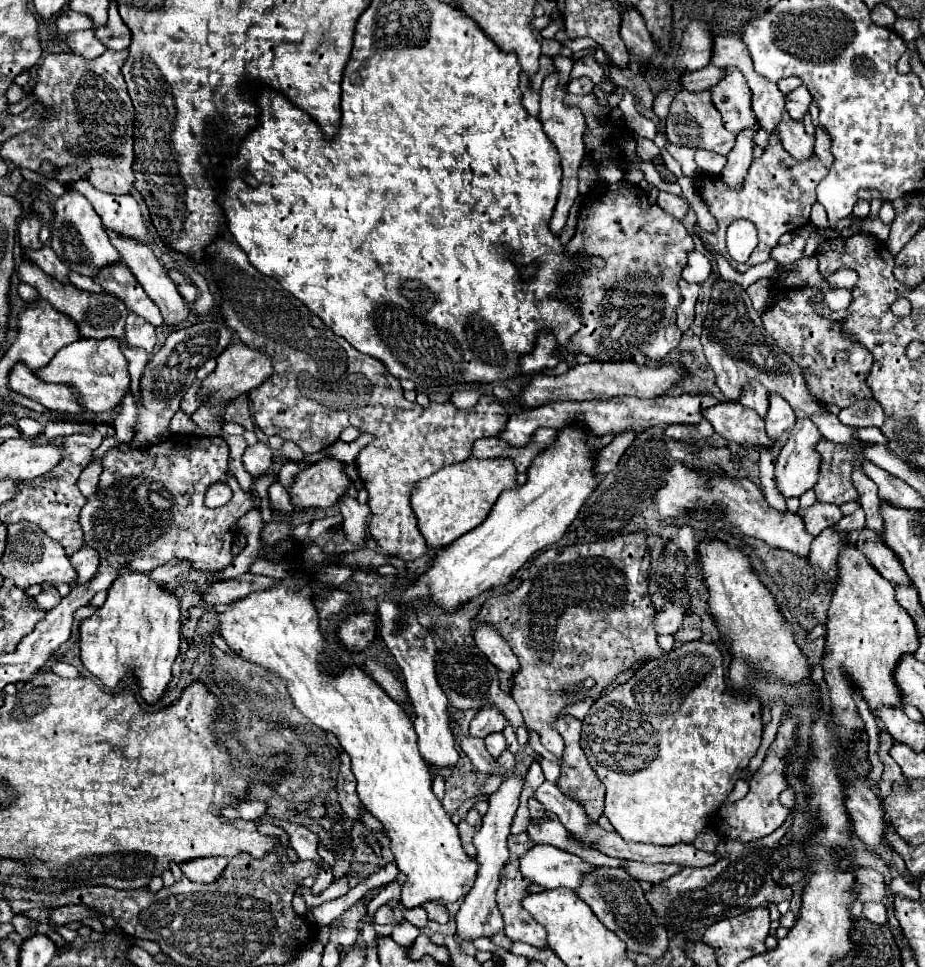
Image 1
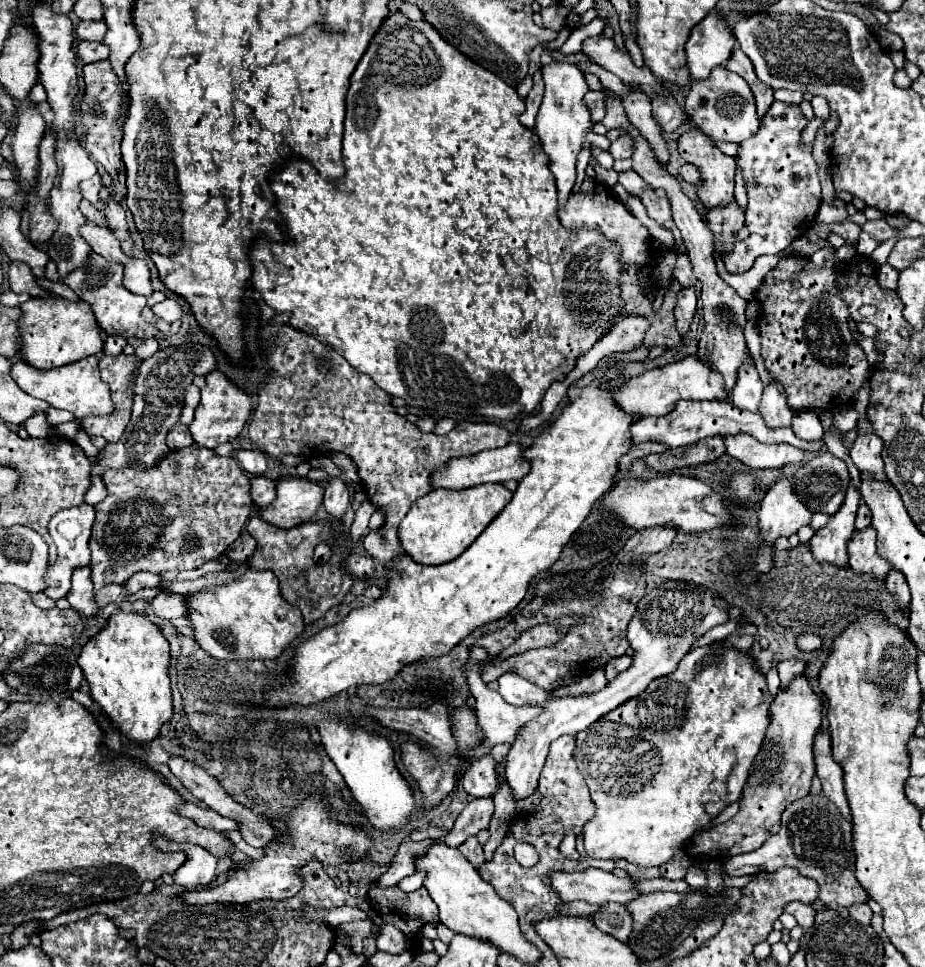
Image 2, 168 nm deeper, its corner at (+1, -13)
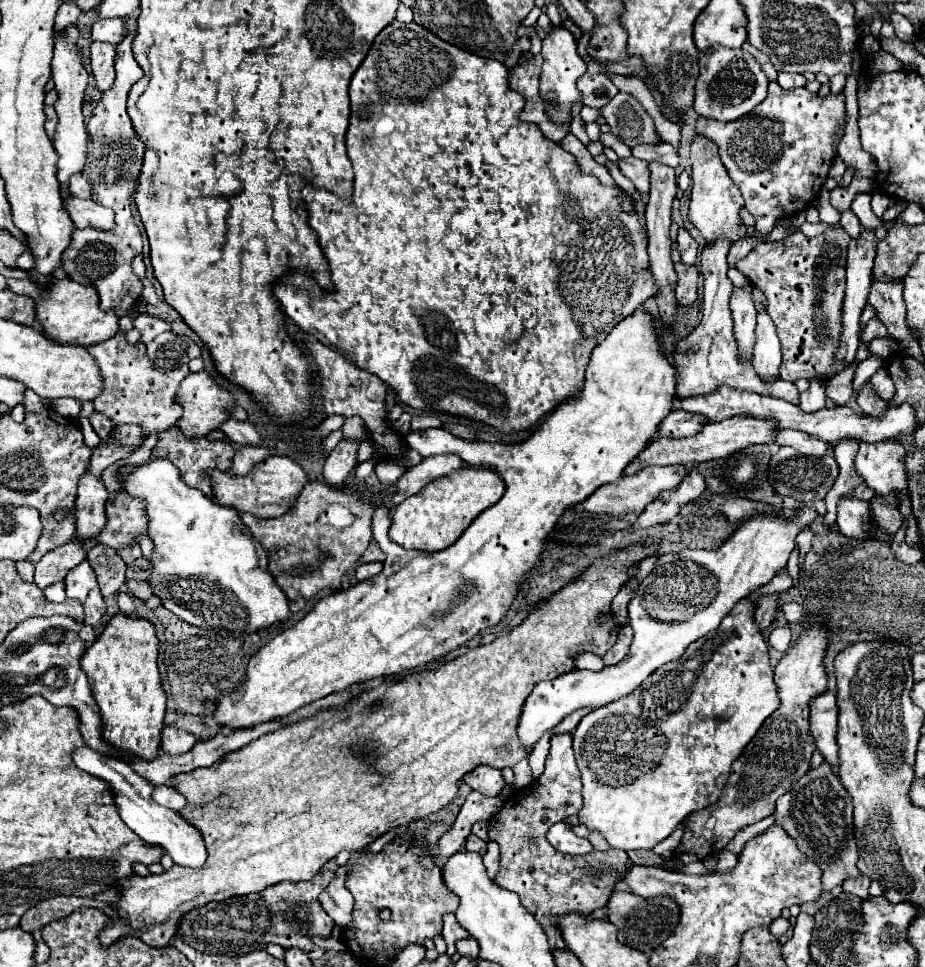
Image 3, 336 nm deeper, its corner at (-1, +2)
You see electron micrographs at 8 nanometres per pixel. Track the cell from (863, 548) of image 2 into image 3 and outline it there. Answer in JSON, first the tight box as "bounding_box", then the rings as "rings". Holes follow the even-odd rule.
{"bounding_box":[838,497,890,541],"rings":[[[842,497],[838,501],[838,531],[850,539],[874,537],[878,541],[890,541],[882,531],[874,531],[868,527],[870,521],[870,503],[856,497]]]}

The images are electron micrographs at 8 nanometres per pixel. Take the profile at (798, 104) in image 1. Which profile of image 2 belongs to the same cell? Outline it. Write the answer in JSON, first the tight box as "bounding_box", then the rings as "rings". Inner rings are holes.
{"bounding_box":[722,102,820,274],"rings":[[[774,102],[770,112],[760,120],[758,134],[740,144],[740,148],[750,148],[750,180],[746,182],[746,228],[750,236],[746,240],[736,240],[732,252],[722,256],[730,274],[750,270],[754,260],[762,254],[776,254],[788,248],[814,224],[820,204],[820,180],[818,166],[812,158],[812,144],[806,148],[798,144],[804,126],[806,118],[798,104]]]}

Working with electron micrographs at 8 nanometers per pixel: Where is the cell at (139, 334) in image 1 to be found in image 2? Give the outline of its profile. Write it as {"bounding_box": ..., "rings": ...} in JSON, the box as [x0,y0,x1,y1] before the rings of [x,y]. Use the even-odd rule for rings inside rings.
{"bounding_box":[128,338,158,360],"rings":[[[128,338],[128,344],[134,348],[134,356],[140,360],[150,358],[152,354],[158,352],[158,342],[156,338],[146,338],[146,340],[138,340],[138,338]]]}

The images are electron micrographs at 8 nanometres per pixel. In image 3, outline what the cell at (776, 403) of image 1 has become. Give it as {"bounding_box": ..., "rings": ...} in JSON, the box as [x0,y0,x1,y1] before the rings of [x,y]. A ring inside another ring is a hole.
{"bounding_box":[754,309,780,381],"rings":[[[766,309],[758,311],[758,323],[756,323],[756,345],[754,345],[754,369],[764,381],[778,379],[778,367],[780,367],[780,341],[774,329],[774,323]]]}

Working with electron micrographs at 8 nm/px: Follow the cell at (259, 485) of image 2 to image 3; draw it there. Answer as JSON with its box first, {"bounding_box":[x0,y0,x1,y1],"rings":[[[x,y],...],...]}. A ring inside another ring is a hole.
{"bounding_box":[232,445,270,475],"rings":[[[246,445],[240,447],[234,457],[232,457],[232,473],[236,475],[244,475],[248,473],[256,463],[264,461],[270,455],[270,451],[266,447],[258,447],[258,445]]]}

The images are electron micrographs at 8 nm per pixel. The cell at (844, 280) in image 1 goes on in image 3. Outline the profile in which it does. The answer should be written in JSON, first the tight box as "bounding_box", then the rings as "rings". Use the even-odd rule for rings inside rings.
{"bounding_box":[736,229,850,381],"rings":[[[828,229],[812,239],[798,231],[776,243],[754,245],[752,251],[736,263],[736,269],[744,273],[752,281],[752,285],[766,295],[766,311],[776,325],[778,339],[782,345],[780,377],[784,381],[796,381],[802,377],[812,379],[816,375],[832,379],[844,367],[840,363],[834,363],[834,351],[836,345],[840,343],[840,309],[844,301],[844,277],[846,277],[844,267],[848,243],[850,235],[844,229]]]}

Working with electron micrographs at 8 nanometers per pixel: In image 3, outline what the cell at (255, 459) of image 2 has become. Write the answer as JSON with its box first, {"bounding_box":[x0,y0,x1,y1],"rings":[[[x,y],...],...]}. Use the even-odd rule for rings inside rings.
{"bounding_box":[220,417,260,445],"rings":[[[230,417],[220,425],[220,431],[236,445],[258,445],[260,443],[260,435],[256,433],[250,421],[236,421],[234,417]]]}

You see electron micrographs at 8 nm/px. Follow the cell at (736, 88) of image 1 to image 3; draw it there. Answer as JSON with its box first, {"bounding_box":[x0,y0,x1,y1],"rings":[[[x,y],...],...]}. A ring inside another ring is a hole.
{"bounding_box":[694,45,768,123],"rings":[[[712,45],[708,51],[700,51],[698,65],[700,65],[700,77],[696,83],[694,111],[700,117],[728,123],[742,117],[744,113],[750,113],[760,101],[764,101],[768,77],[748,51]]]}

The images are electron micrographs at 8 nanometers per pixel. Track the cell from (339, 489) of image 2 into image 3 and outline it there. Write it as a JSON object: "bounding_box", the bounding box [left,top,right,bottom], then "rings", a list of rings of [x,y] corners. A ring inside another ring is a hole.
{"bounding_box":[324,439,360,487],"rings":[[[342,439],[332,449],[332,453],[328,455],[326,465],[324,465],[324,477],[326,477],[328,485],[340,487],[344,483],[348,473],[358,463],[358,447],[360,447],[360,441],[356,441],[356,439]]]}

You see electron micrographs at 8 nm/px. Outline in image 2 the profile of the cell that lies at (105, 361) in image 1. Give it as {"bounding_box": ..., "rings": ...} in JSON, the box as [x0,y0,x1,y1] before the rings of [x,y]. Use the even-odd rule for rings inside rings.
{"bounding_box":[10,356,114,420],"rings":[[[90,356],[54,370],[36,370],[28,366],[26,362],[18,360],[12,366],[10,372],[16,380],[16,384],[30,396],[46,400],[52,408],[68,410],[74,414],[76,420],[82,420],[86,416],[108,416],[114,412],[114,402],[110,396],[110,388],[104,380],[100,380],[100,368],[98,368],[98,356]]]}

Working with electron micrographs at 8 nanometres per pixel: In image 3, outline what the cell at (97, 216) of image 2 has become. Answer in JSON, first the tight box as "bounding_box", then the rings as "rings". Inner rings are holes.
{"bounding_box":[68,175,90,199],"rings":[[[72,175],[68,181],[68,191],[80,199],[90,199],[90,183],[82,175]]]}

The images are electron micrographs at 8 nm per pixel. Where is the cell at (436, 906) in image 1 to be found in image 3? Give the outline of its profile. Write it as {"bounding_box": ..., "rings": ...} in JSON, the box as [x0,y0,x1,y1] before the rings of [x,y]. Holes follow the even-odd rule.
{"bounding_box":[442,913,468,951],"rings":[[[450,913],[450,915],[444,915],[442,937],[444,937],[448,949],[454,951],[454,943],[456,943],[458,939],[466,939],[466,937],[468,937],[468,931],[466,931],[464,927],[460,927],[460,923],[456,921],[456,917]]]}

